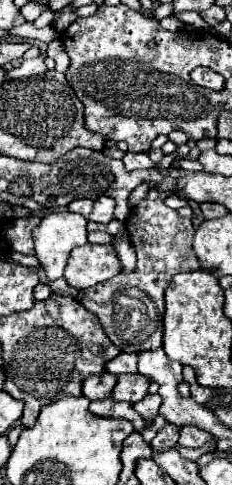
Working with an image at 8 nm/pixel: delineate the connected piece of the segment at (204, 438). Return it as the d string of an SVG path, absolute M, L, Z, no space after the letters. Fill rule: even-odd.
M185 426L181 428L181 438L179 438L179 444L181 446L189 446L189 448L201 448L205 446L211 438L211 434L207 434L205 430L199 430L195 426Z

